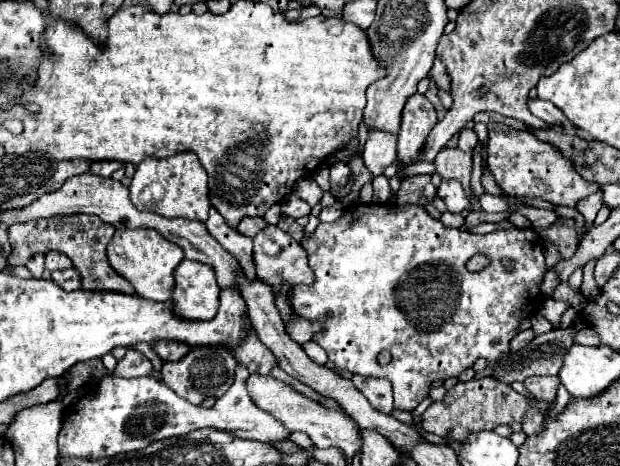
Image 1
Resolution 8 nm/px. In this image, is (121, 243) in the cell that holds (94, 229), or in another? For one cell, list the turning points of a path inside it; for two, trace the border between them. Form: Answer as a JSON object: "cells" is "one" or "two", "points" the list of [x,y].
{"cells":"two","points":[[116,230],[114,237],[108,244],[107,257],[110,266],[134,287],[136,295]]}

